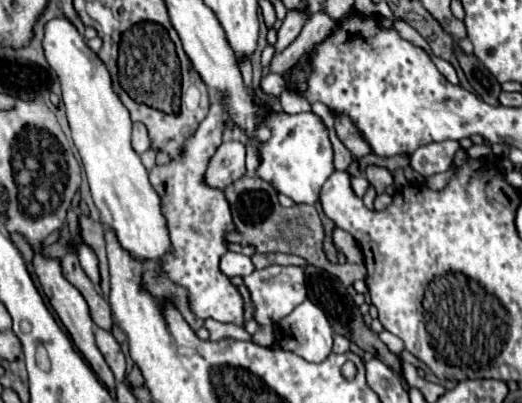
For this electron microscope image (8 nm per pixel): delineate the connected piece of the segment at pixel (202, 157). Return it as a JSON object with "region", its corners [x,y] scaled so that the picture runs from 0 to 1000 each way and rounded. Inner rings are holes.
{"region":[[[408,233],[397,293],[381,308],[370,337],[351,352],[347,392],[328,397],[320,412],[293,412],[285,422],[285,452],[308,486],[308,526],[320,546],[331,625],[320,625],[305,645],[305,670],[362,730],[362,764],[377,789],[408,789],[416,799],[469,804],[466,739],[443,695],[420,670],[420,645],[435,625],[439,600],[431,581],[450,571],[439,501],[431,476],[393,452],[393,427],[404,387],[423,362],[423,337],[439,283],[427,268],[427,233]]]}

